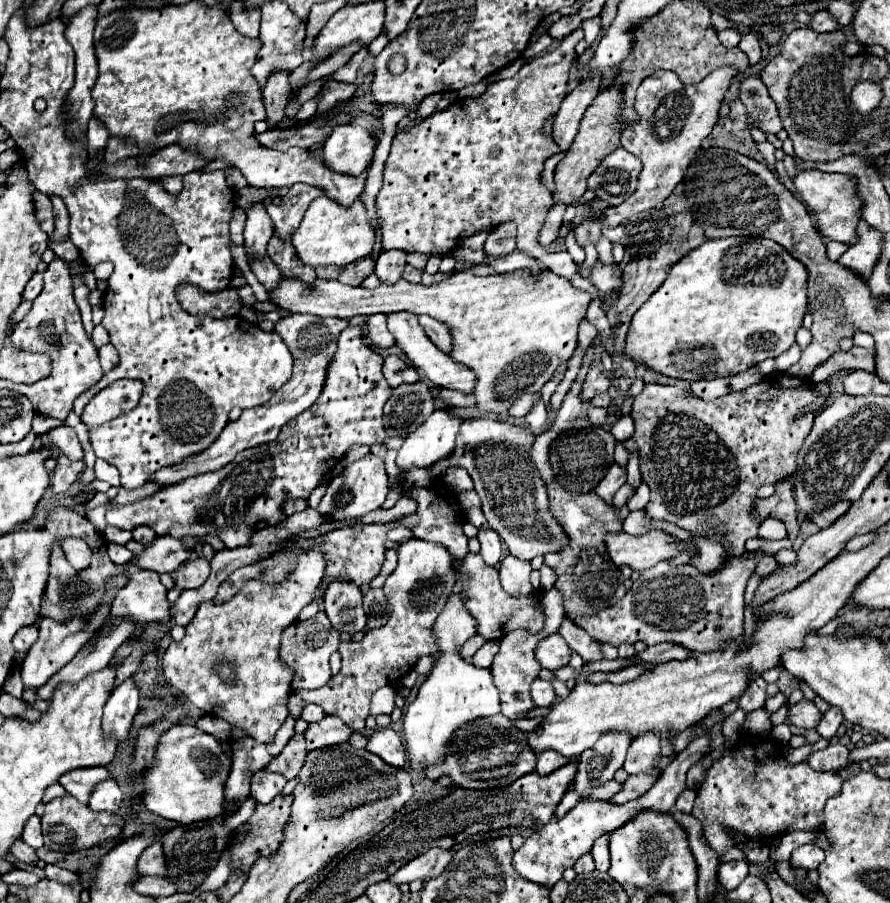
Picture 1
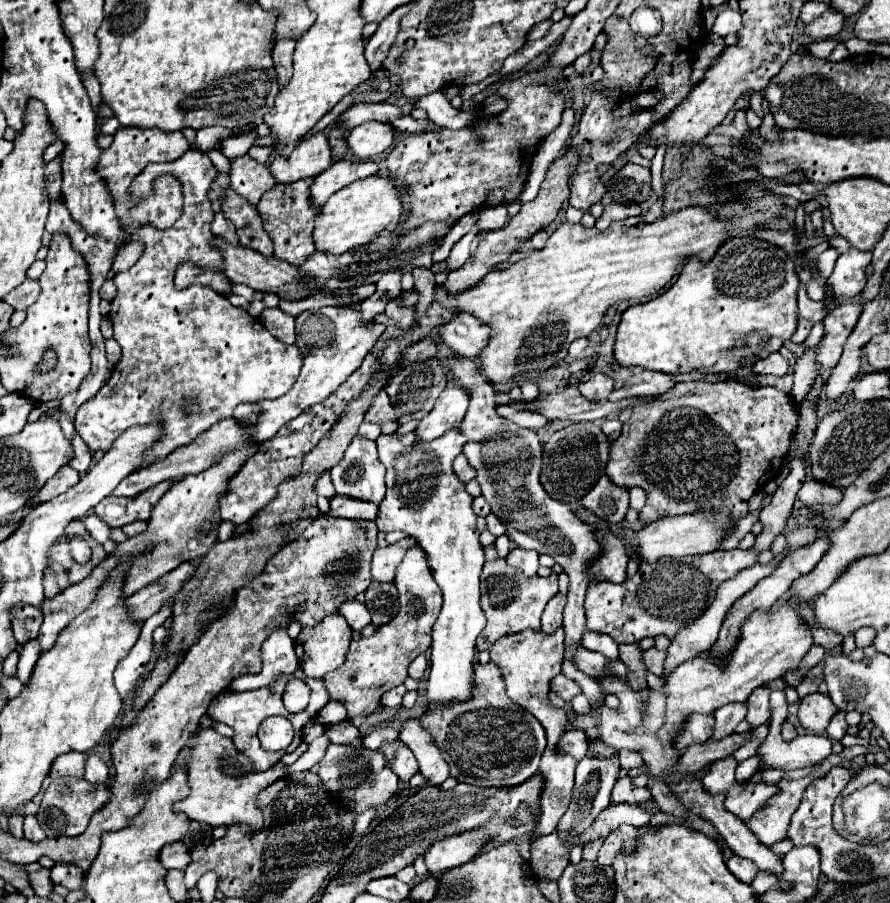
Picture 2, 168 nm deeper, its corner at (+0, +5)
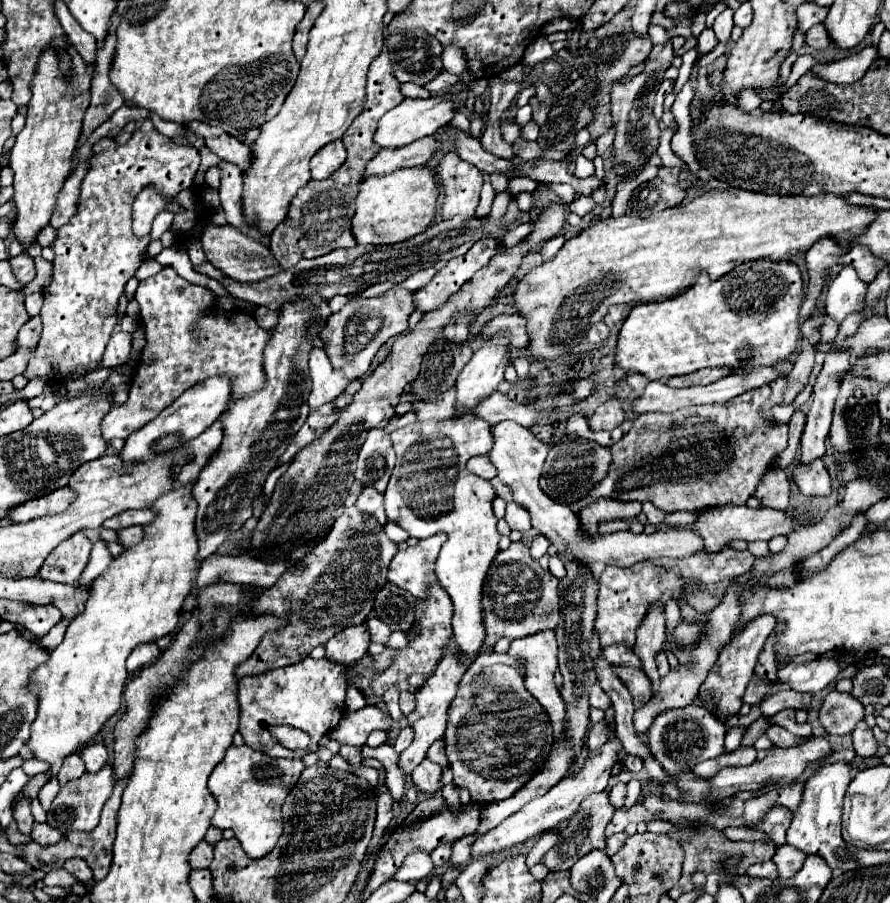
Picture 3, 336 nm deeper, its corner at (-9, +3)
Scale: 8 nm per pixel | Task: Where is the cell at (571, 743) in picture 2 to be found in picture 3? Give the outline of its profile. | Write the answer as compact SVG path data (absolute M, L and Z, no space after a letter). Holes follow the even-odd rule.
M605 721L593 725L587 733L587 747L589 749L601 747L605 741L609 741L609 733L613 733L613 729L609 729L609 725L605 725Z

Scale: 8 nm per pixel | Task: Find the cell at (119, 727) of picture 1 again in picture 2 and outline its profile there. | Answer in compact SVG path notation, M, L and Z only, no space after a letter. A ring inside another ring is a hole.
M165 604L160 611L146 621L142 625L142 633L140 639L136 641L136 645L130 649L130 653L118 663L116 671L114 671L114 683L116 689L120 693L122 699L128 697L128 693L132 693L136 689L138 679L144 675L146 671L146 663L150 661L152 655L152 631L163 625L164 622L172 616L173 606Z

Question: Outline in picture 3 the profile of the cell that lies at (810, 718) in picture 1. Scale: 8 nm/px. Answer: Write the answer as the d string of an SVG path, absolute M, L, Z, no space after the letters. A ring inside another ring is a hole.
M831 691L821 707L819 721L831 735L849 735L865 719L865 707L849 693Z

